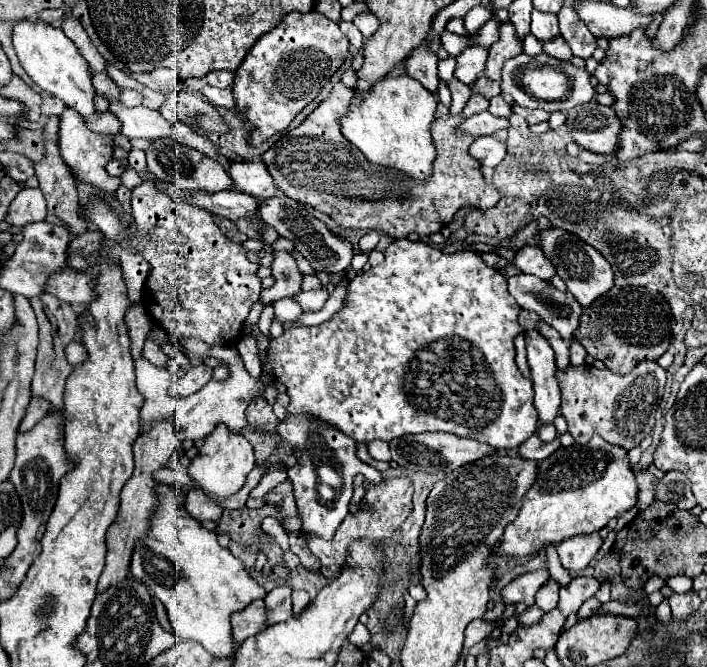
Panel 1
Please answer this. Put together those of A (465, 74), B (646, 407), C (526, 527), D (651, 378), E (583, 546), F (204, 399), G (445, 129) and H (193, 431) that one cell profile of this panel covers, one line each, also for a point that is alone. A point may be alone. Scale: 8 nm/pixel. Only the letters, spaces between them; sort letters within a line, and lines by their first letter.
A
B D
C
E
F H
G

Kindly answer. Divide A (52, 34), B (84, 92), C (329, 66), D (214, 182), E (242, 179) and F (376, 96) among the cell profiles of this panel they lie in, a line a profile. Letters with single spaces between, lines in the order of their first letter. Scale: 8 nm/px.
A B
C
D
E
F

